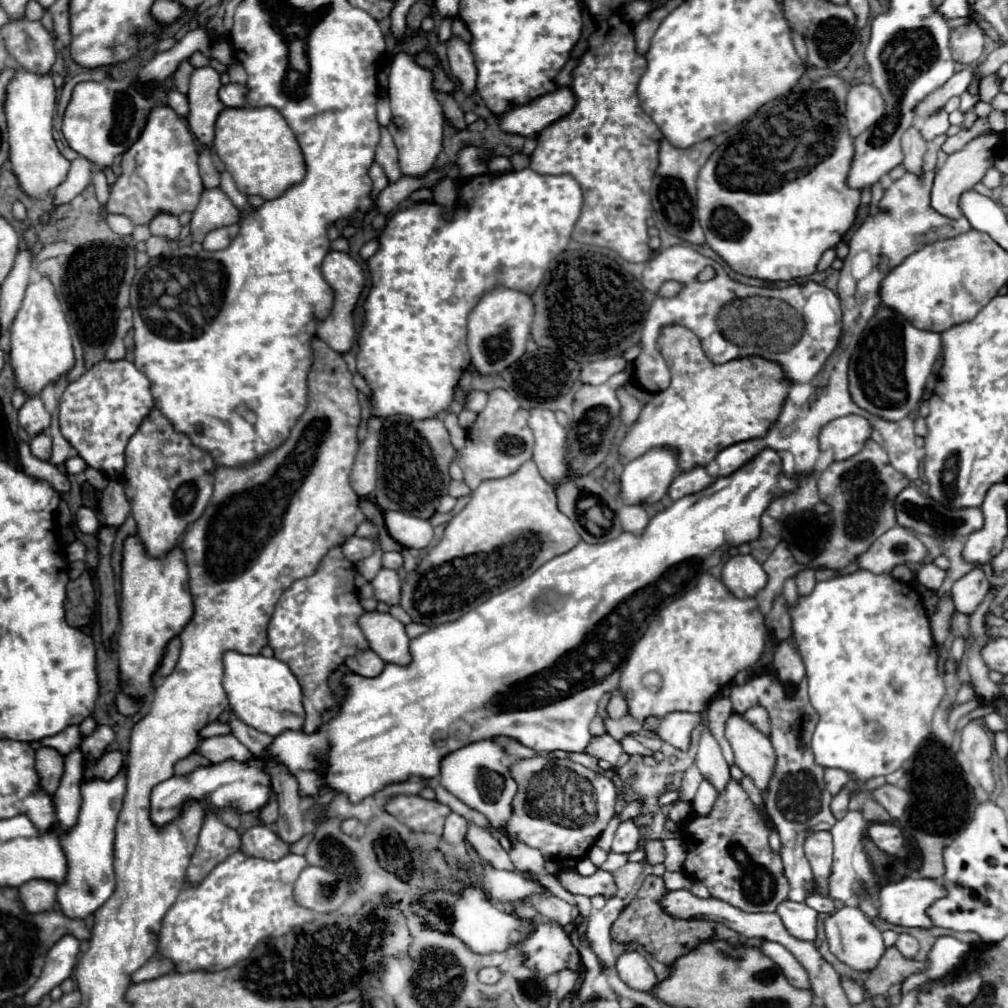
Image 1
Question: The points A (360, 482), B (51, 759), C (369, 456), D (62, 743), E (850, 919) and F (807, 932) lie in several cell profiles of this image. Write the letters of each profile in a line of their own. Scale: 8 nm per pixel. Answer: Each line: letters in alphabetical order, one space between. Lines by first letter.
A C
B
D
E
F

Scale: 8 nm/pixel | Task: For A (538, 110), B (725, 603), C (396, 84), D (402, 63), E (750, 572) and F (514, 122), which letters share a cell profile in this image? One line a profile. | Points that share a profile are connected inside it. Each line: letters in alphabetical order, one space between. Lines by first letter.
A F
B
C D
E

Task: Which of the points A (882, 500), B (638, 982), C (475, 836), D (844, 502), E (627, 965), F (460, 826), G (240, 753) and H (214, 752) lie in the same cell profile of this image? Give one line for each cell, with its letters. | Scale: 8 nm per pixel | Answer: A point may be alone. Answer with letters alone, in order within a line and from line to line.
A D
B E
C
F
G H

